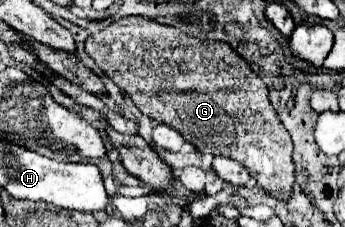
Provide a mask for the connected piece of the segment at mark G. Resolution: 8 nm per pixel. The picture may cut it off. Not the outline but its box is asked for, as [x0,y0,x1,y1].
[85,16,295,202]

